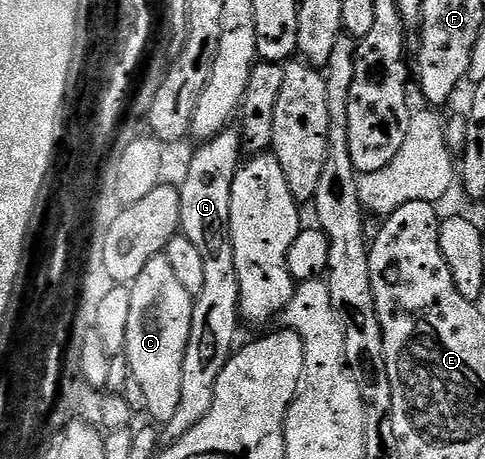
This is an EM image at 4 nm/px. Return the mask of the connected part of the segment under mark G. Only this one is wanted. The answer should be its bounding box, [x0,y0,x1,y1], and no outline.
[162,130,242,441]

